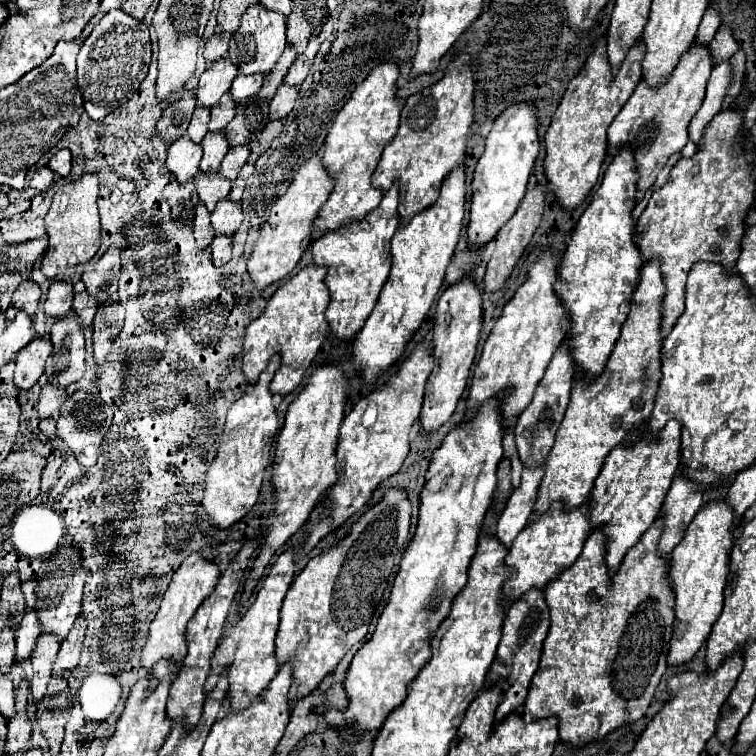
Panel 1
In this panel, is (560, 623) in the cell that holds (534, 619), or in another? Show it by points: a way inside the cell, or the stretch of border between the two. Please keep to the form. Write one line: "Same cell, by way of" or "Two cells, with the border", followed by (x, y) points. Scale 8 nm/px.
Two cells, with the border (543, 648), (543, 643), (545, 642), (545, 639), (547, 638), (550, 629), (550, 609), (545, 599), (544, 588)

